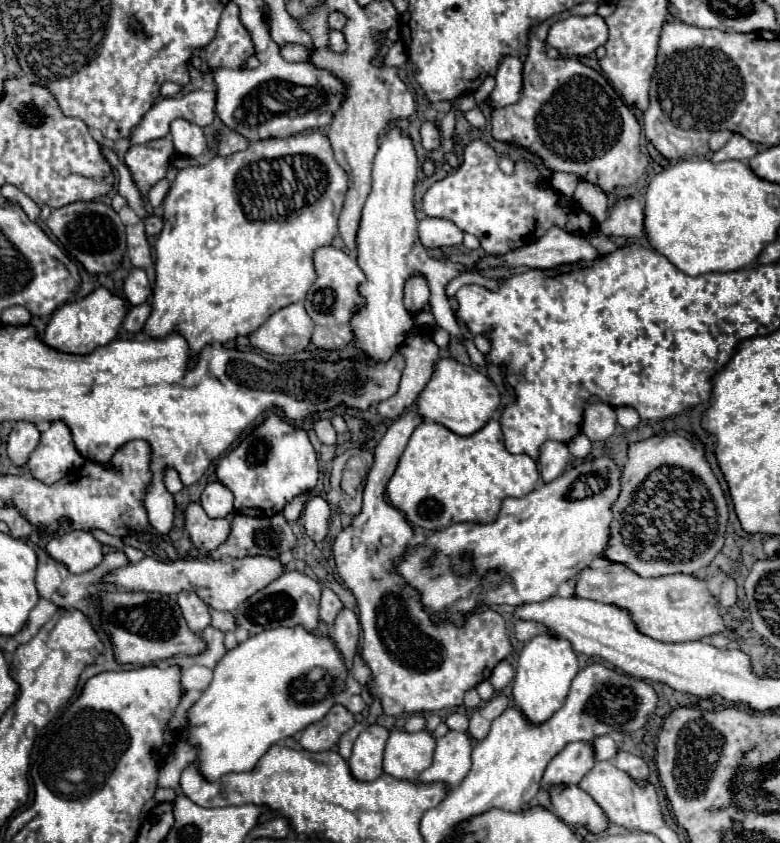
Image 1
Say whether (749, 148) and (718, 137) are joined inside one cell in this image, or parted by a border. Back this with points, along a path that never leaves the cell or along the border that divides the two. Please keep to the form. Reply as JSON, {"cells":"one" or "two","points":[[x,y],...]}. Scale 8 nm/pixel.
{"cells":"two","points":[[711,153],[718,151],[719,149],[722,149],[727,144],[727,141],[729,141],[729,139],[731,139],[731,137],[734,134]]}

